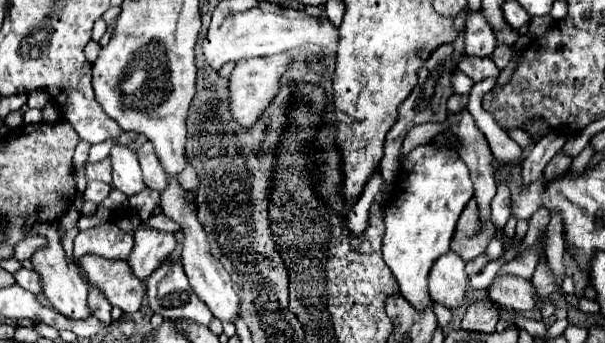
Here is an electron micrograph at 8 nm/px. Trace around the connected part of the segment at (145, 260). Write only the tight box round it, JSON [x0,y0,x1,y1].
[127,227,175,281]

